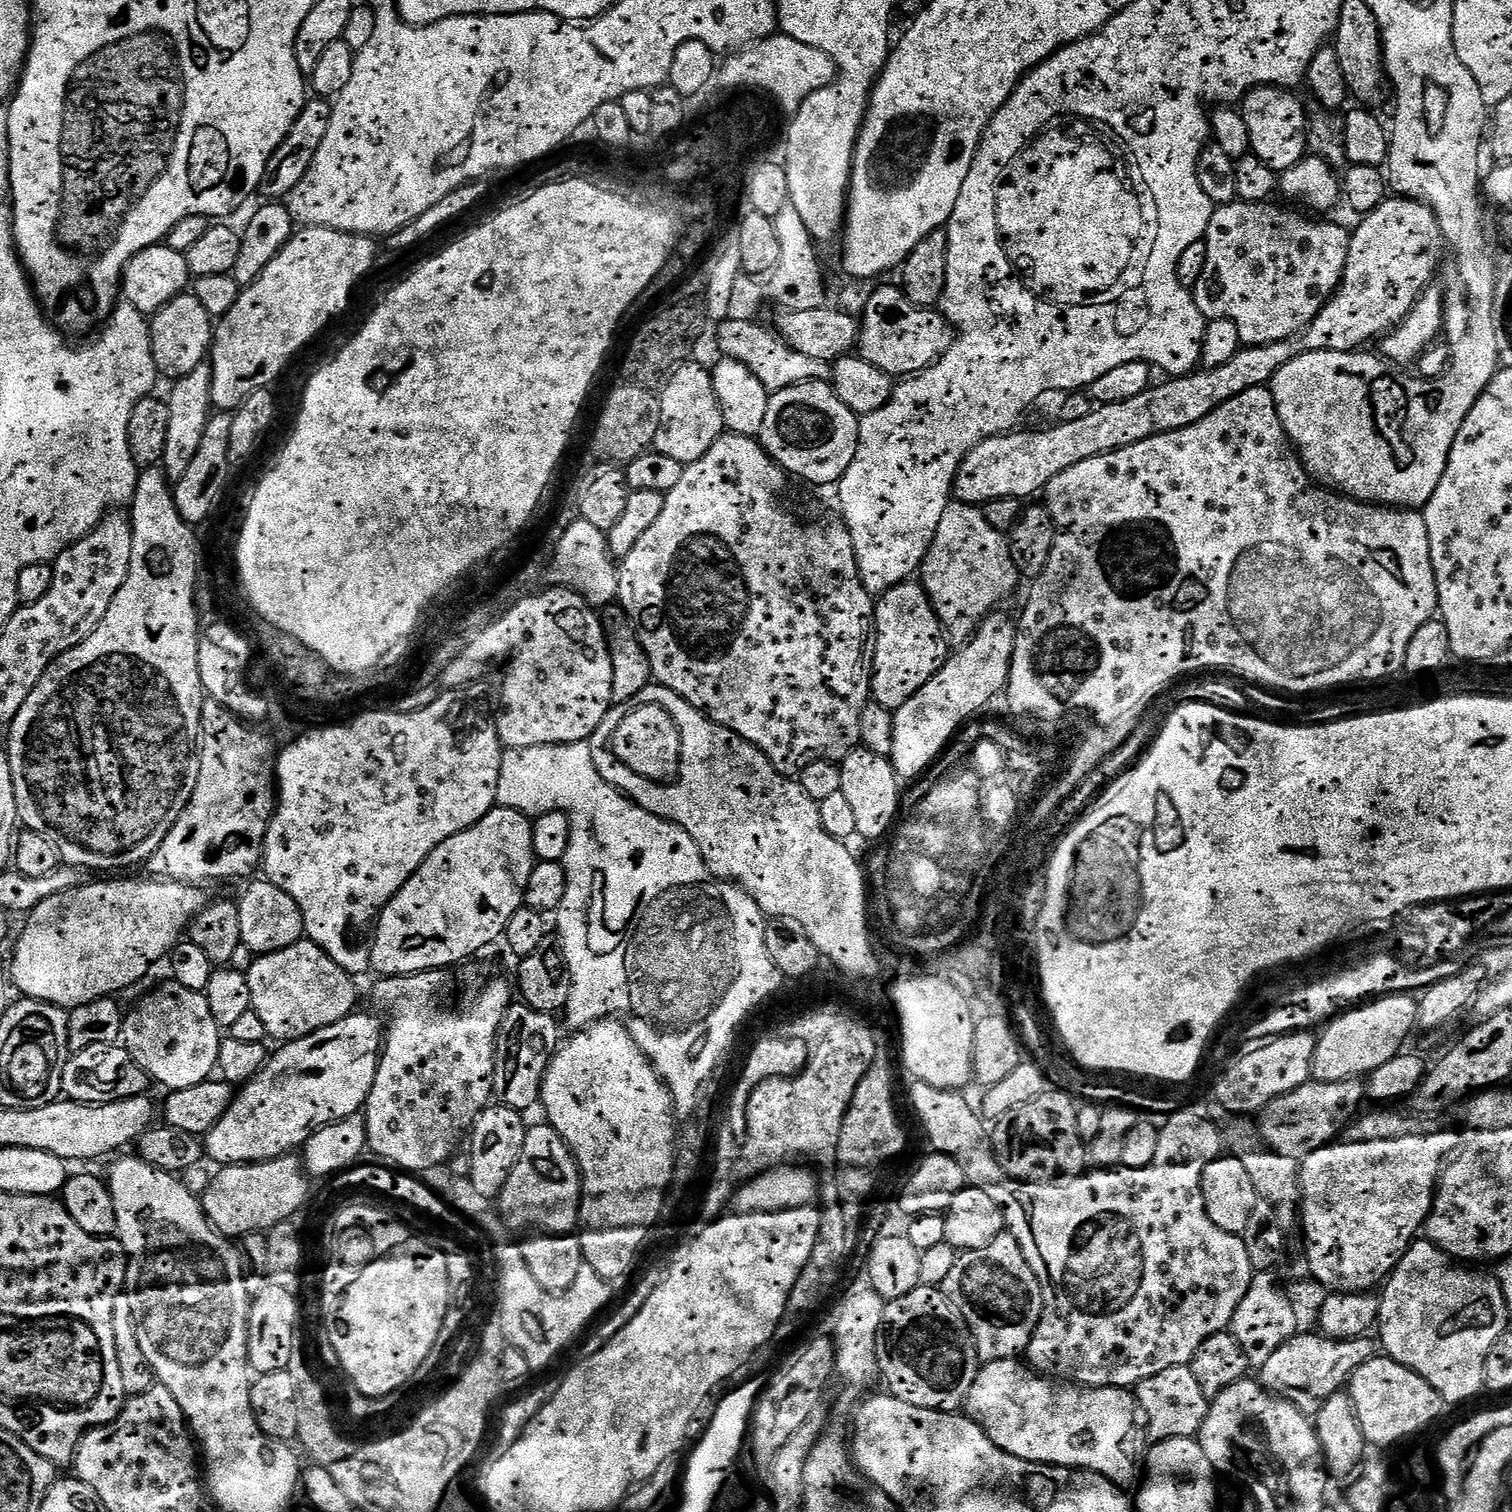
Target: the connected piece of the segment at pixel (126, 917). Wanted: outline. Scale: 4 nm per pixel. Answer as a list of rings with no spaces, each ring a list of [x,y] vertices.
[[[147,878],[148,880],[100,880],[97,884],[84,884],[81,888],[75,888],[75,886],[69,887],[67,890],[60,892],[56,896],[51,896],[50,898],[46,898],[40,903],[39,906],[33,908],[30,915],[27,917],[28,920],[24,924],[24,929],[20,932],[20,937],[16,940],[16,953],[12,956],[12,976],[11,979],[14,981],[16,979],[16,984],[18,987],[21,988],[23,995],[27,997],[29,1000],[41,1000],[42,1002],[46,1002],[47,1004],[57,1004],[59,1008],[63,1008],[65,1010],[71,1010],[73,1008],[77,1008],[80,1004],[85,1004],[86,1002],[90,1002],[91,1000],[102,1000],[108,997],[111,997],[113,994],[112,992],[120,992],[123,990],[127,984],[136,984],[139,982],[140,979],[143,978],[144,975],[147,974],[148,971],[151,970],[152,964],[156,964],[159,962],[160,959],[167,957],[169,953],[171,953],[172,948],[180,943],[182,937],[185,935],[186,929],[189,924],[192,923],[192,919],[194,919],[198,913],[200,913],[201,908],[204,907],[206,903],[206,897],[204,897],[204,892],[202,889],[203,887],[197,886],[195,883],[192,882],[181,882],[179,880],[169,880],[167,878]]]

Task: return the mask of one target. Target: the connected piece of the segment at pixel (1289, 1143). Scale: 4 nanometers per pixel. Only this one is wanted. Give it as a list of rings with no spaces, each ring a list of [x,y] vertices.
[[[1351,1078],[1336,1082],[1311,1079],[1298,1086],[1298,1090],[1276,1096],[1267,1104],[1258,1116],[1260,1132],[1268,1139],[1265,1140],[1267,1147],[1273,1152],[1303,1158],[1333,1143],[1353,1123],[1354,1117],[1361,1111],[1359,1108],[1363,1100],[1366,1100],[1366,1084],[1363,1079]]]

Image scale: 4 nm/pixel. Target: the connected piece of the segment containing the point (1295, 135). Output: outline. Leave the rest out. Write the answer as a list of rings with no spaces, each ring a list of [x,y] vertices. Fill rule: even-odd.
[[[1261,84],[1252,88],[1242,101],[1242,115],[1246,130],[1250,130],[1251,155],[1257,156],[1277,174],[1293,168],[1308,152],[1308,118],[1306,104],[1296,97],[1295,91]]]

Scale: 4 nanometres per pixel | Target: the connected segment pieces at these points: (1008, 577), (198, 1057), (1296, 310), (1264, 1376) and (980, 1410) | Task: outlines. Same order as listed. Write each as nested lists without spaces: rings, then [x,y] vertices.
[[[959,502],[949,503],[948,509],[942,514],[942,522],[938,522],[934,542],[922,565],[923,572],[924,591],[931,598],[944,631],[952,642],[971,640],[976,629],[980,627],[980,623],[1001,607],[1000,603],[1015,590],[1016,580],[1018,581],[1018,573],[1008,549],[1005,533],[994,530],[994,526],[986,522],[983,511],[977,505]]]
[[[176,981],[146,995],[125,1015],[121,1039],[127,1052],[153,1081],[158,1080],[169,1091],[189,1089],[209,1079],[217,1069],[218,1054],[221,1052],[223,1033],[220,1024],[211,1013],[205,993],[189,990]]]
[[[1276,202],[1222,204],[1213,211],[1208,235],[1202,244],[1204,265],[1194,287],[1196,305],[1205,321],[1234,322],[1234,326],[1238,326],[1240,343],[1244,346],[1282,342],[1304,331],[1307,324],[1328,305],[1328,299],[1336,294],[1336,287],[1346,270],[1350,239],[1349,229],[1342,225],[1327,224],[1324,218],[1308,216],[1279,208]]]
[[[1323,1334],[1315,1335],[1292,1336],[1258,1370],[1260,1383],[1272,1395],[1282,1397],[1309,1418],[1315,1417],[1324,1403],[1347,1385],[1358,1366],[1373,1359],[1378,1352],[1377,1341],[1368,1336],[1359,1336],[1353,1340],[1332,1340]]]
[[[1016,1358],[987,1361],[981,1367],[974,1386],[970,1388],[968,1403],[966,1405],[967,1415],[983,1428],[984,1433],[994,1442],[994,1446],[998,1446],[1003,1452],[1010,1454],[1014,1458],[1029,1460],[1035,1464],[1054,1464],[1057,1468],[1075,1468],[1085,1472],[1097,1472],[1098,1475],[1112,1480],[1118,1487],[1125,1490],[1131,1489],[1131,1484],[1134,1483],[1133,1485],[1135,1485],[1137,1483],[1138,1472],[1136,1476],[1136,1464],[1132,1461],[1131,1454],[1124,1449],[1124,1443],[1127,1442],[1128,1435],[1132,1432],[1132,1423],[1135,1422],[1136,1416],[1138,1420],[1138,1405],[1135,1395],[1123,1388],[1090,1388],[1087,1386],[1073,1386],[1068,1382],[1057,1382],[1055,1379],[1045,1378],[1043,1375],[1037,1374],[1027,1363],[1021,1362],[1019,1364],[1020,1362]]]

